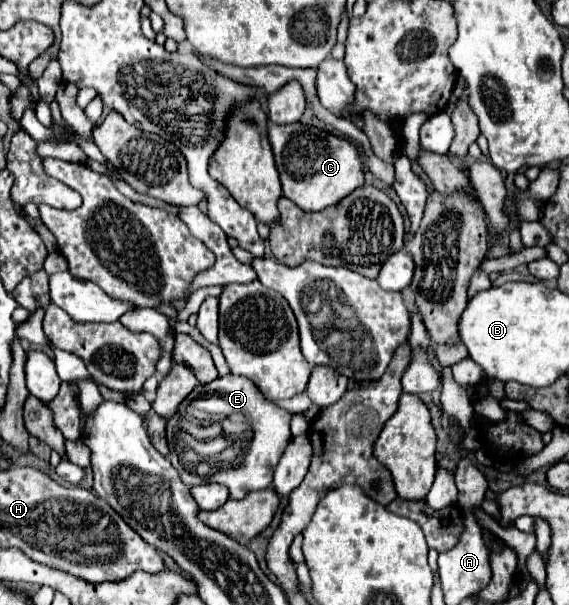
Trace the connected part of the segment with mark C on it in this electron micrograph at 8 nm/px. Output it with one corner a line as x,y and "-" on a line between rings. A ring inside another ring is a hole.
302,122
272,126
268,136
282,182
282,194
302,210
324,210
332,204
338,204
342,198
364,184
364,166
360,152
352,142
338,138
322,128
304,126

